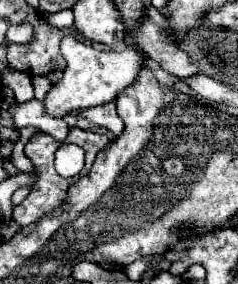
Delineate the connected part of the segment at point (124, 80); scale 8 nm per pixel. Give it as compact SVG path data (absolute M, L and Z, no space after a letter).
M65 37L65 41L61 41L61 53L67 61L67 67L63 71L61 81L57 81L45 97L45 109L53 117L63 117L77 109L105 105L109 101L115 101L121 89L133 85L133 81L137 79L137 73L141 73L147 61L147 55L137 51L135 47L125 45L121 51L103 53L75 37Z

